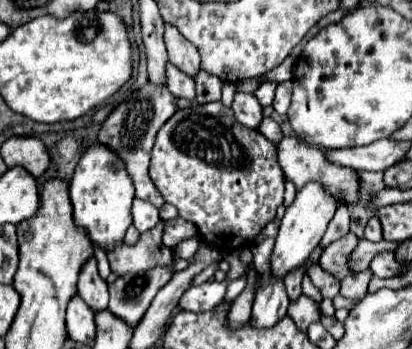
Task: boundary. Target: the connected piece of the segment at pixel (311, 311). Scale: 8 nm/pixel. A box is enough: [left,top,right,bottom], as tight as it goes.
[288,295,320,331]

